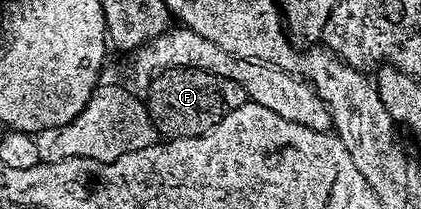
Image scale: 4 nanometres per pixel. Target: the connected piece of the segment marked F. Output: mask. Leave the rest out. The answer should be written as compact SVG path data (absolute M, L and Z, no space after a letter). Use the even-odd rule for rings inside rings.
M171 66L164 77L158 76L150 86L148 109L155 121L175 126L178 132L201 132L216 125L227 113L227 99L223 97L219 75L198 66Z

